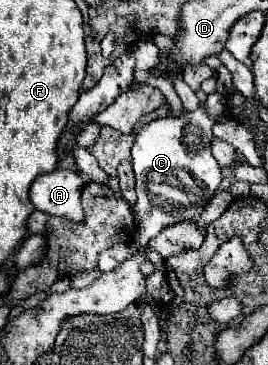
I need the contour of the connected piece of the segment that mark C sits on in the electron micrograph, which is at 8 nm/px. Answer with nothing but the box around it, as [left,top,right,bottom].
[132,94,224,310]

